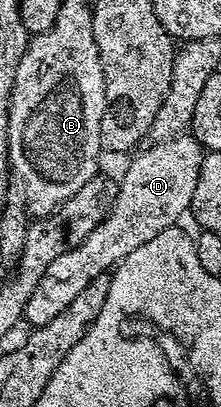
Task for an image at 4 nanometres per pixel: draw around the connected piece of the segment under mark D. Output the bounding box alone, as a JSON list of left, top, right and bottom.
[26,133,205,325]

